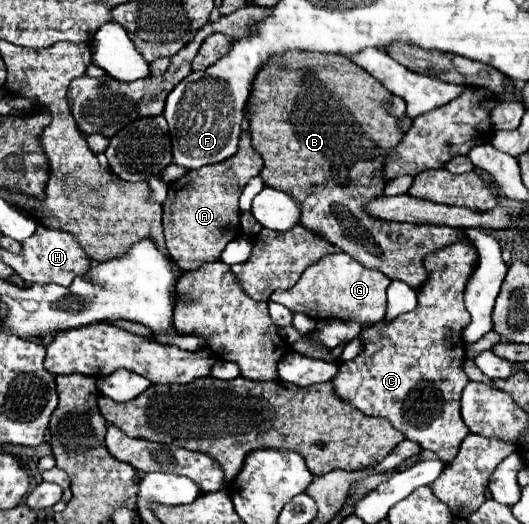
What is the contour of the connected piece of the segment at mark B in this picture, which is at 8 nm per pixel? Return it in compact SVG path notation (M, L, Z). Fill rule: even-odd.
M285 52L285 56L281 56L281 60L269 60L269 64L265 64L265 68L261 68L261 72L257 72L255 80L253 80L253 88L251 88L251 138L253 138L253 148L263 156L265 160L265 168L261 170L261 178L265 180L267 186L283 190L287 194L291 194L295 200L301 200L301 224L305 228L309 228L315 234L321 234L327 242L331 242L333 246L341 248L345 254L349 254L353 260L357 260L359 264L363 264L365 268L377 268L381 270L387 278L391 280L401 280L405 284L409 284L411 288L419 288L423 280L427 280L427 270L425 270L424 260L427 254L431 254L433 250L445 248L449 244L453 244L455 240L461 240L461 232L457 228L451 226L435 226L435 224L399 224L399 222L387 222L387 220L379 220L369 216L363 206L365 202L369 202L375 196L383 194L385 188L385 180L383 180L383 162L387 158L387 154L401 142L403 132L399 130L399 120L393 118L385 108L385 100L391 96L381 82L377 82L373 76L369 76L365 70L361 70L359 66L355 66L351 60L347 60L345 56L313 56L313 52Z

